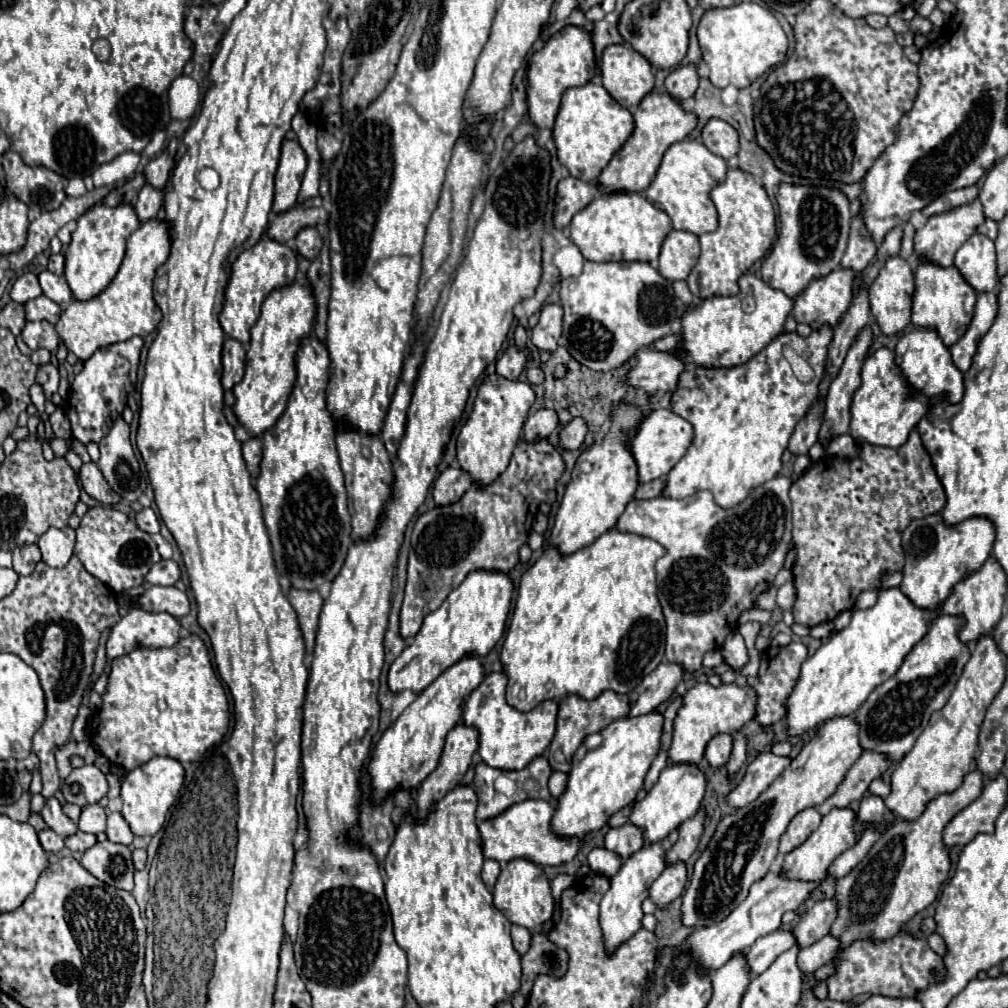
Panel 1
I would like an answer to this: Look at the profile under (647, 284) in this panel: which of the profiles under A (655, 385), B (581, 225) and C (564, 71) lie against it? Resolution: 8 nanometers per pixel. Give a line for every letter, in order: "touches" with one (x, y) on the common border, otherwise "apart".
A: touches (638, 350)
B: touches (621, 260)
C: apart

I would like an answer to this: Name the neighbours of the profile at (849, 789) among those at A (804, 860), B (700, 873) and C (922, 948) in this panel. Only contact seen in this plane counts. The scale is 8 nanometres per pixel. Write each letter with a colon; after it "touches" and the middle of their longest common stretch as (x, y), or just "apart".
A: touches (836, 807)
B: touches (840, 781)
C: apart

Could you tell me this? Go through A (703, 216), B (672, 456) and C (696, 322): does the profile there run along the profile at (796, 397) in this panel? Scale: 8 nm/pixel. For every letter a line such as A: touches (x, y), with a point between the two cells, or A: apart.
A: apart
B: touches (690, 442)
C: touches (735, 365)

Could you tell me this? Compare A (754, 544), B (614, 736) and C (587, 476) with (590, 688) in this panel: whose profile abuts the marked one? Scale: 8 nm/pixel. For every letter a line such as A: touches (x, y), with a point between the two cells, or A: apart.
A: touches (655, 579)
B: apart
C: touches (577, 549)

